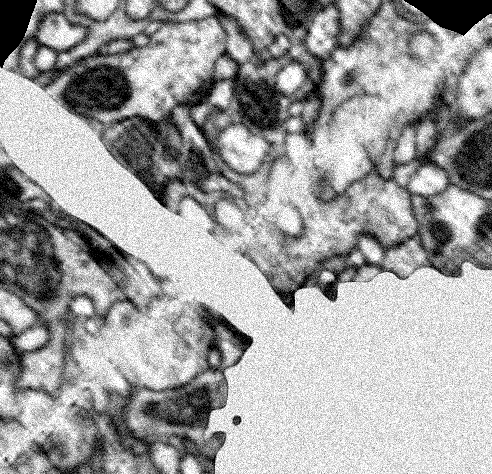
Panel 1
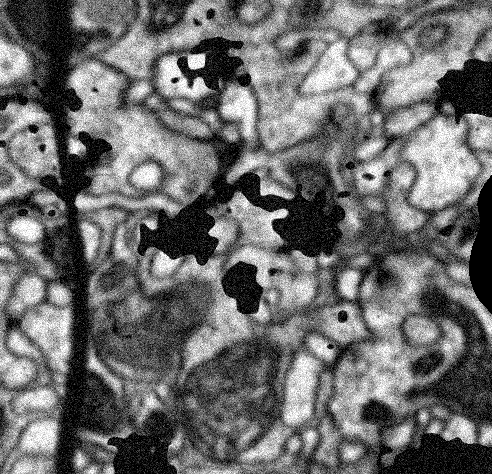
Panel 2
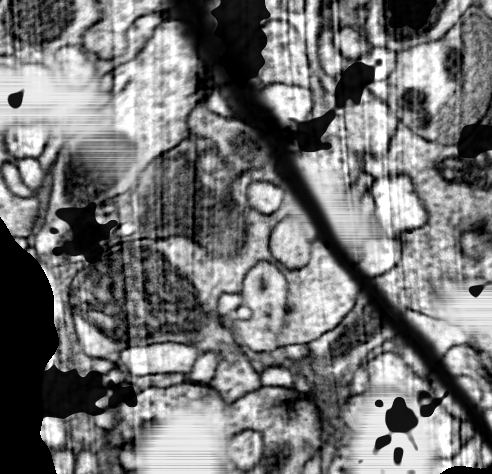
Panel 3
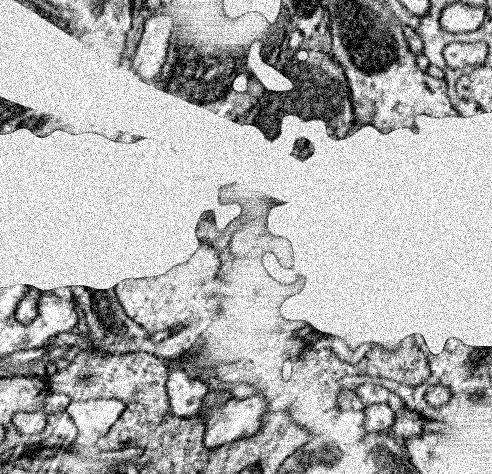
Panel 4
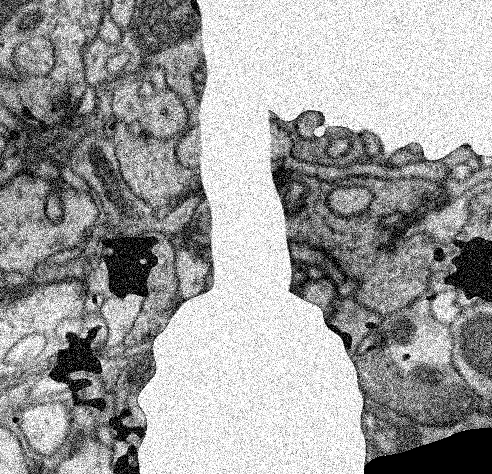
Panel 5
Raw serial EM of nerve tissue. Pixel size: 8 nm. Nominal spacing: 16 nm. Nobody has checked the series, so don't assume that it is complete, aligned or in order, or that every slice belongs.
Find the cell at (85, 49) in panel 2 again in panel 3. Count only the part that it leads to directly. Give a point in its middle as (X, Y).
(443, 86)

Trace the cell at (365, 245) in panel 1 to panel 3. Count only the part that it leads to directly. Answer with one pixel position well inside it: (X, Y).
(374, 165)

